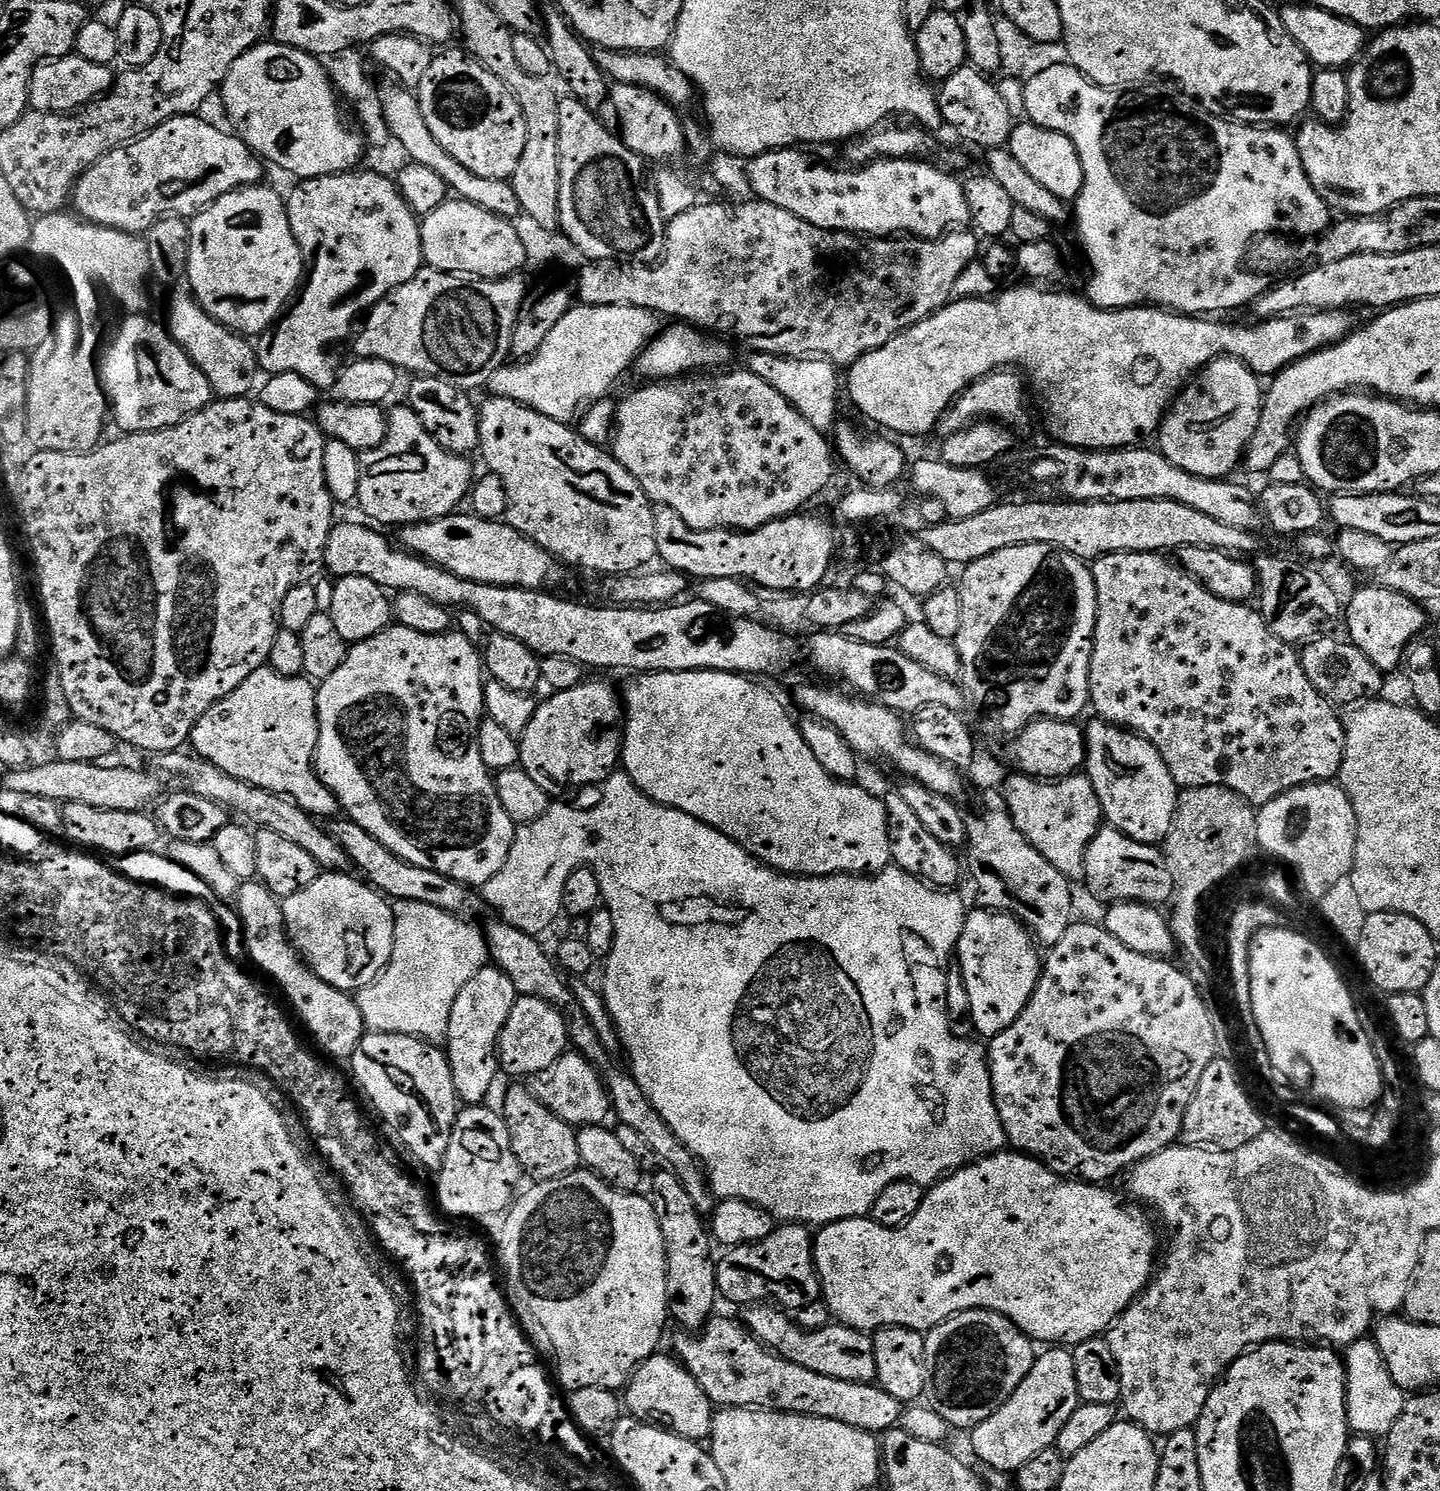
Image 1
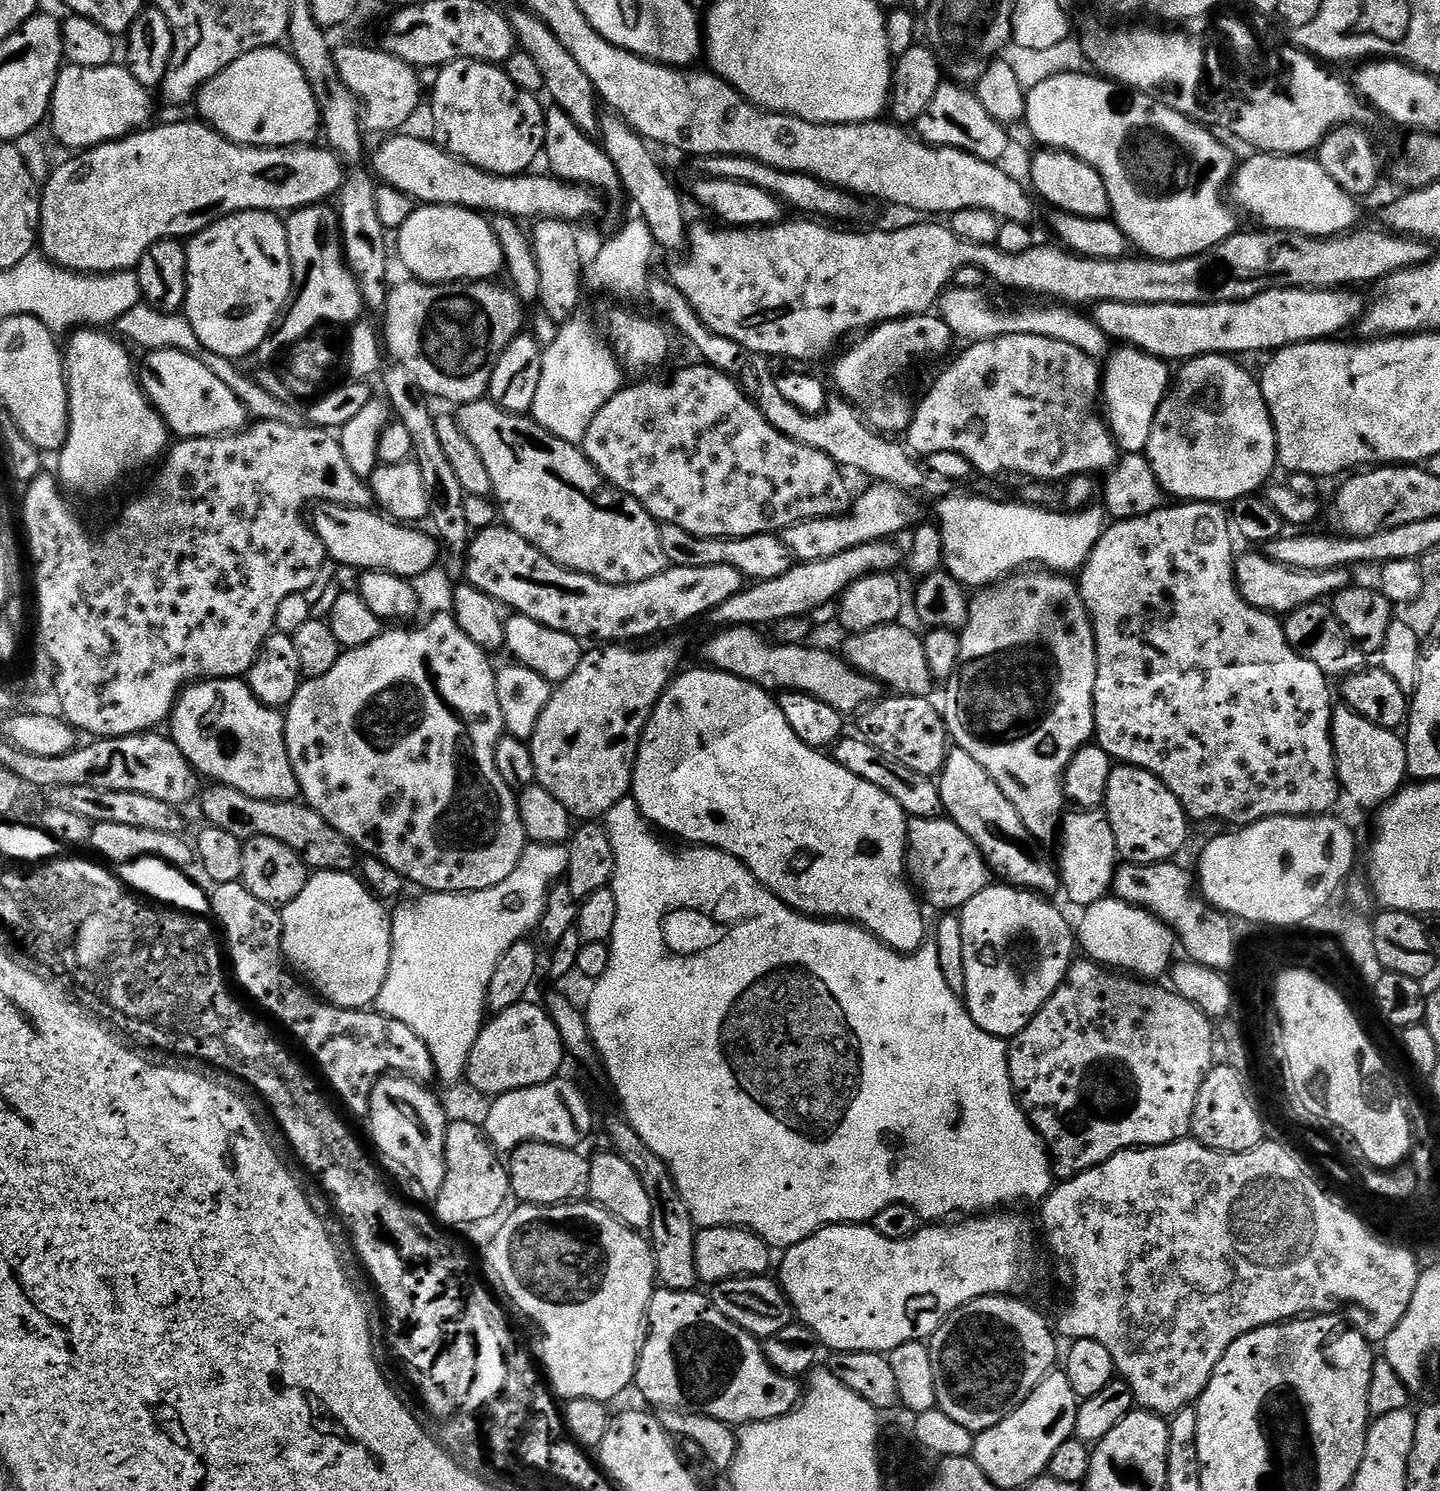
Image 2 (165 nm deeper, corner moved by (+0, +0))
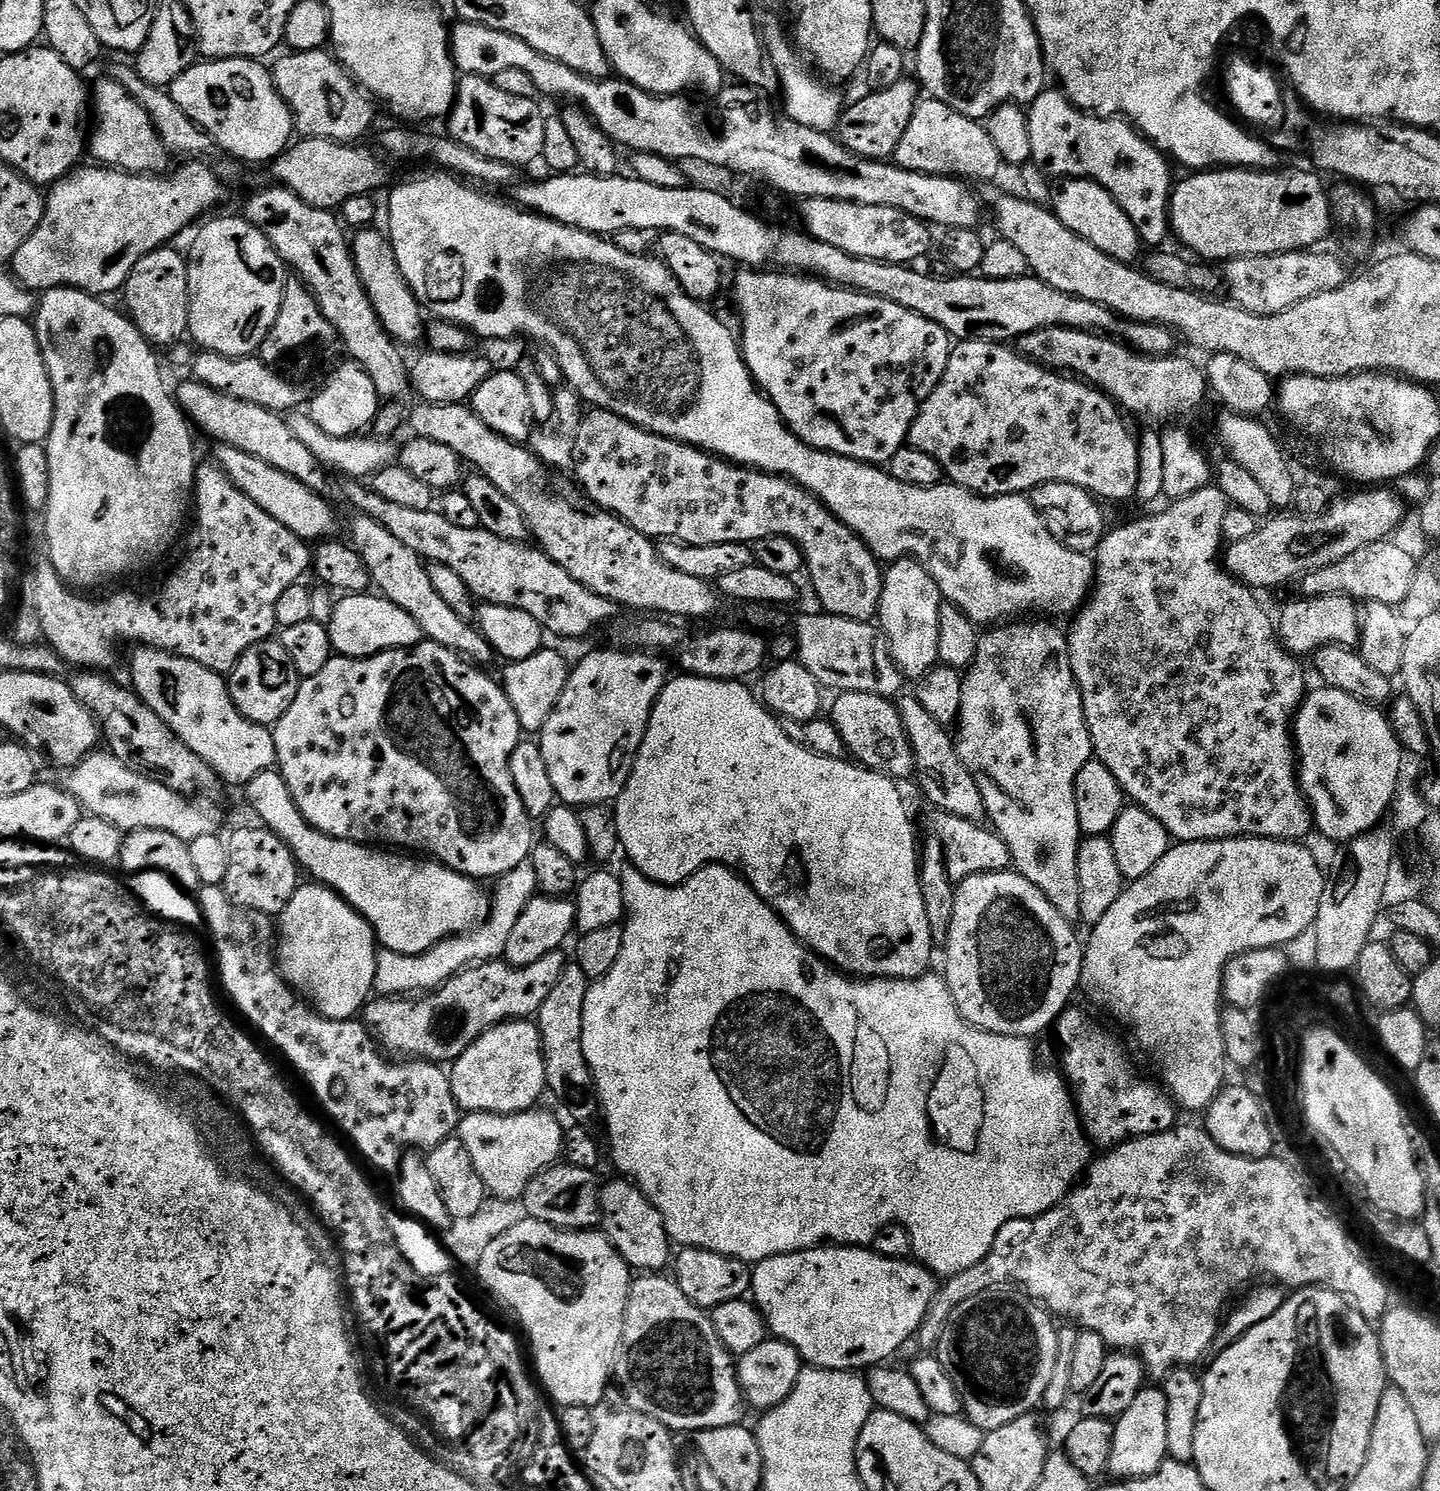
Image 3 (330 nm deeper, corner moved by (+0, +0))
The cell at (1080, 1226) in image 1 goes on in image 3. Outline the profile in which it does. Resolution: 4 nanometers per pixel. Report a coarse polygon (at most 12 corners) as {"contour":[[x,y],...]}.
{"contour":[[868,1246],[761,1260],[768,1331],[831,1372],[883,1365],[938,1277]]}

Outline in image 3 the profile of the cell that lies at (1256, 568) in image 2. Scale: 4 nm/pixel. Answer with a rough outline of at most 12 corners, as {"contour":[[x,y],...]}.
{"contour":[[1391,539],[1302,577],[1303,595],[1403,605],[1417,557]]}

